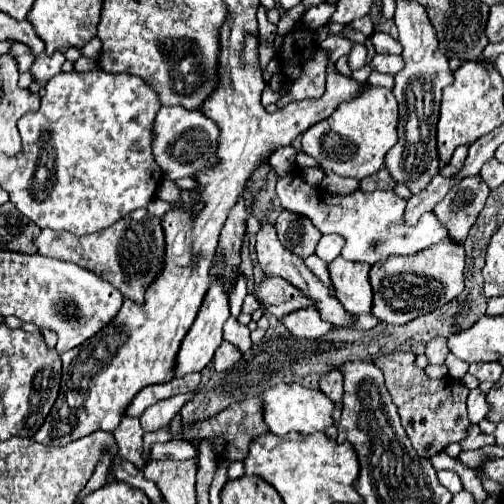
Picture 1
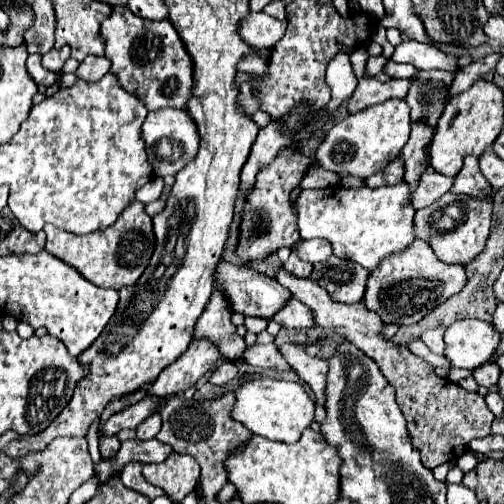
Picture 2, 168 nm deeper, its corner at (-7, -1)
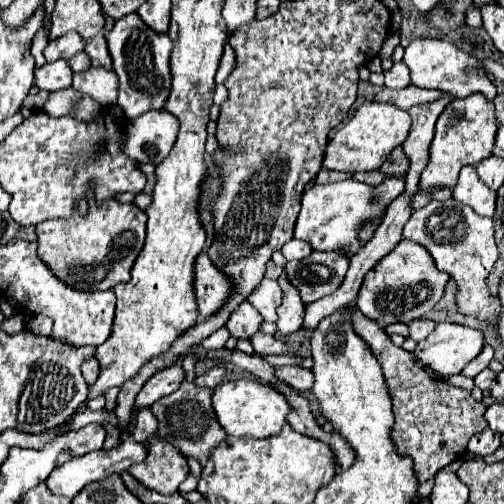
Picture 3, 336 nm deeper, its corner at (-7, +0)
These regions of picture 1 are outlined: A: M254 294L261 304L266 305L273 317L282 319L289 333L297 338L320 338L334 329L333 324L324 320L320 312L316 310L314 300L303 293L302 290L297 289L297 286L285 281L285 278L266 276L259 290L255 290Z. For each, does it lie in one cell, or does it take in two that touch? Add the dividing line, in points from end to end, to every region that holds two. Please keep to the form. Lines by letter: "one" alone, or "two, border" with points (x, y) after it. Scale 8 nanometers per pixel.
A: two, border (314, 307), (303, 307), (281, 318)

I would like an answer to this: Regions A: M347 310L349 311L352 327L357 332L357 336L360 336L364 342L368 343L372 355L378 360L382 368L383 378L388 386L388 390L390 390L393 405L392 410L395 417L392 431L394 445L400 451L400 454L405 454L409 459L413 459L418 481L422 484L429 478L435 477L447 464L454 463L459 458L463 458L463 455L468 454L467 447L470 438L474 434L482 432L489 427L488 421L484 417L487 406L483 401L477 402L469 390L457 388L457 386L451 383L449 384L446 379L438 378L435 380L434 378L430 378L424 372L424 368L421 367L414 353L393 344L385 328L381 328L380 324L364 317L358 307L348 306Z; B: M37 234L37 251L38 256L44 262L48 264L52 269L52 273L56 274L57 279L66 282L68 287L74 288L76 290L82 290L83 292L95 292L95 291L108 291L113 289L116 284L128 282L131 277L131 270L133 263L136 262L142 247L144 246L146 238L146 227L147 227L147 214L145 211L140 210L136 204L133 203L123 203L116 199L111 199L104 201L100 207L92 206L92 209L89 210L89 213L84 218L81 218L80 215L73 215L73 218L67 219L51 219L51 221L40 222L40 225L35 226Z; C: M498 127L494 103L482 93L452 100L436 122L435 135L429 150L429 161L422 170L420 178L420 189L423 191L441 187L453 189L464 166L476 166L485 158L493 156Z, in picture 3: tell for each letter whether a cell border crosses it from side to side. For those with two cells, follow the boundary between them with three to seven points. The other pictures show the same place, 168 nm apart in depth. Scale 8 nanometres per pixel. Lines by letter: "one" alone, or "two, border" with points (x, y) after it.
A: one
B: one
C: one

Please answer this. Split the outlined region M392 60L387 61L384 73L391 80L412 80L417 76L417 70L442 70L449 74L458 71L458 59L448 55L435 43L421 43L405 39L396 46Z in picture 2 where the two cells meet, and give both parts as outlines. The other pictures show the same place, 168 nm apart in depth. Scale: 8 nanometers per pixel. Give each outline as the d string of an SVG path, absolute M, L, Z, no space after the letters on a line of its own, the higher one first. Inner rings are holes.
M405 39L396 46L392 60L397 63L406 63L416 70L442 70L449 74L458 71L458 59L448 55L435 43L421 43L416 40Z
M394 60L387 61L386 66L384 66L384 73L388 75L391 80L396 79L408 79L412 80L417 76L417 70L413 66L409 66L406 63L397 63Z

